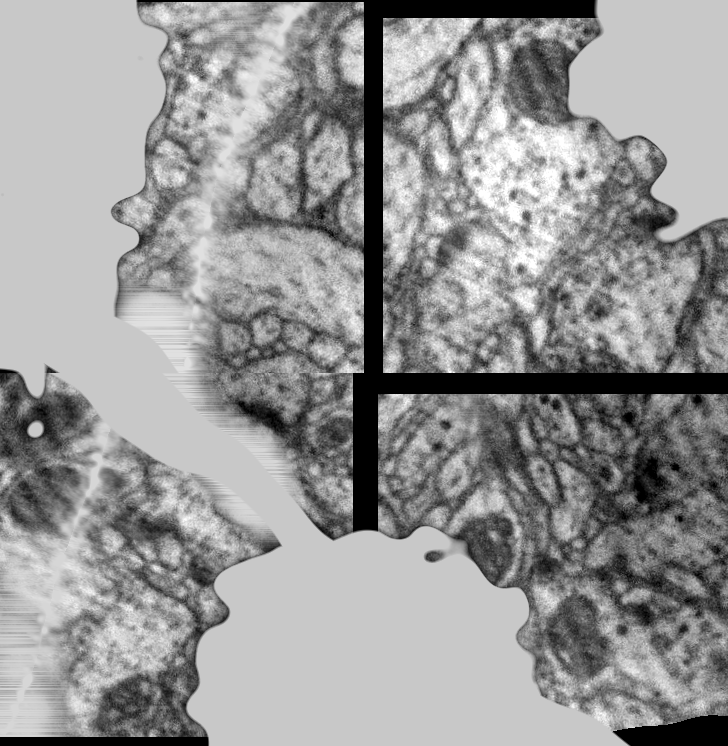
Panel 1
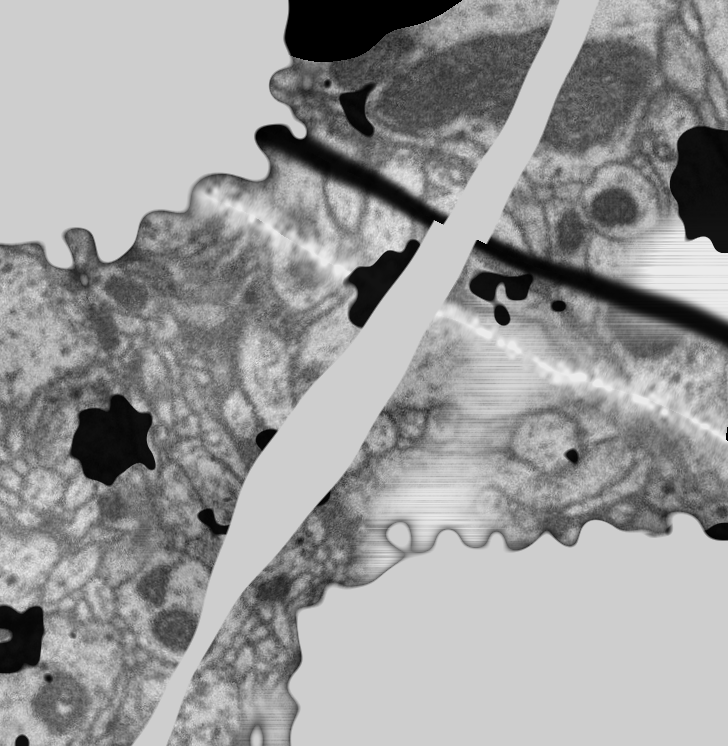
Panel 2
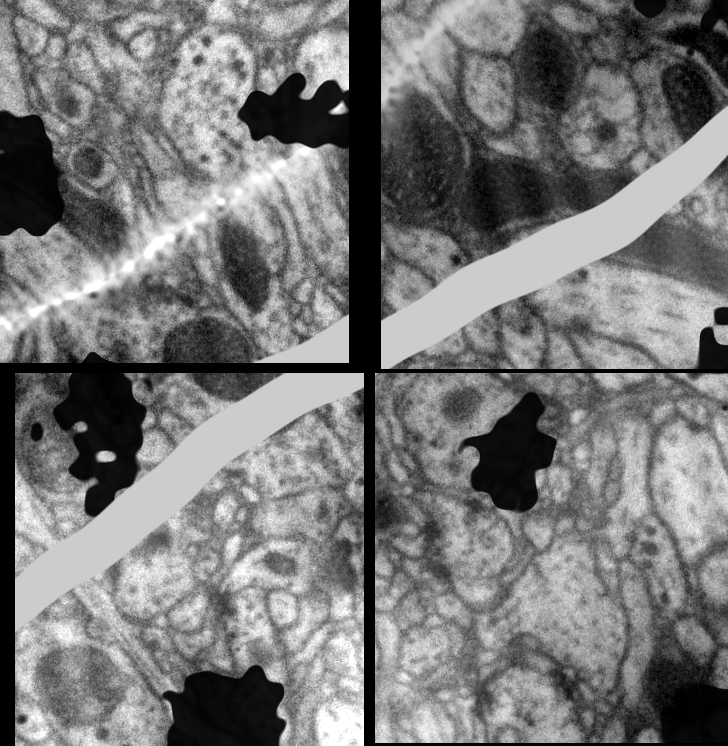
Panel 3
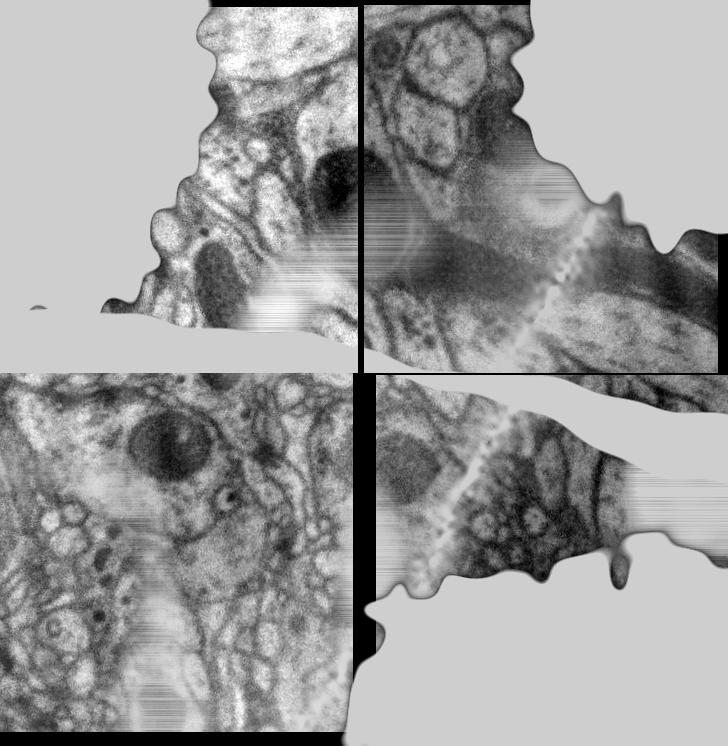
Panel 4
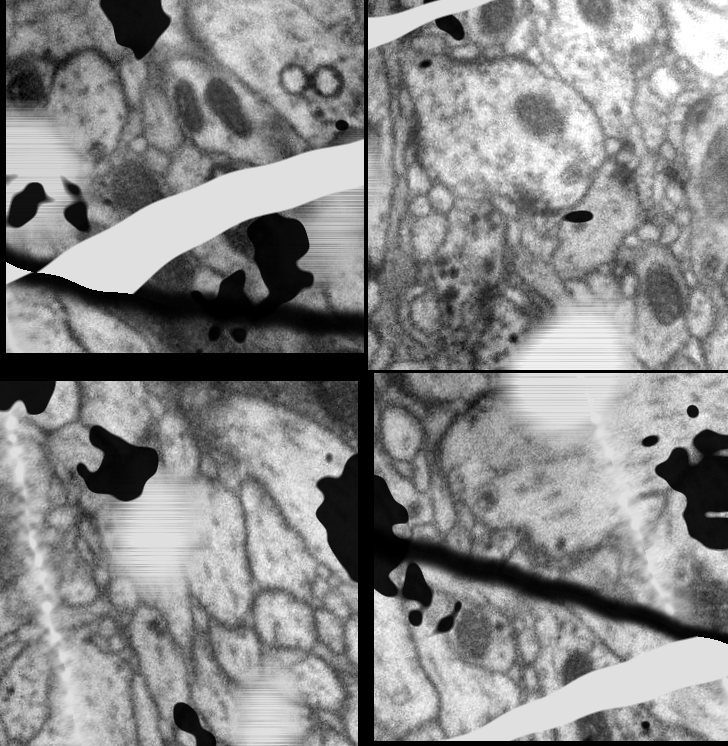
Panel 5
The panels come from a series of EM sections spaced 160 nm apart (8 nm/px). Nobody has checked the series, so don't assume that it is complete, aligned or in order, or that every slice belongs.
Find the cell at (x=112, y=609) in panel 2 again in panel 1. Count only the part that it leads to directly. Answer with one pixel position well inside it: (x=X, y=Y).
(x=577, y=493)

